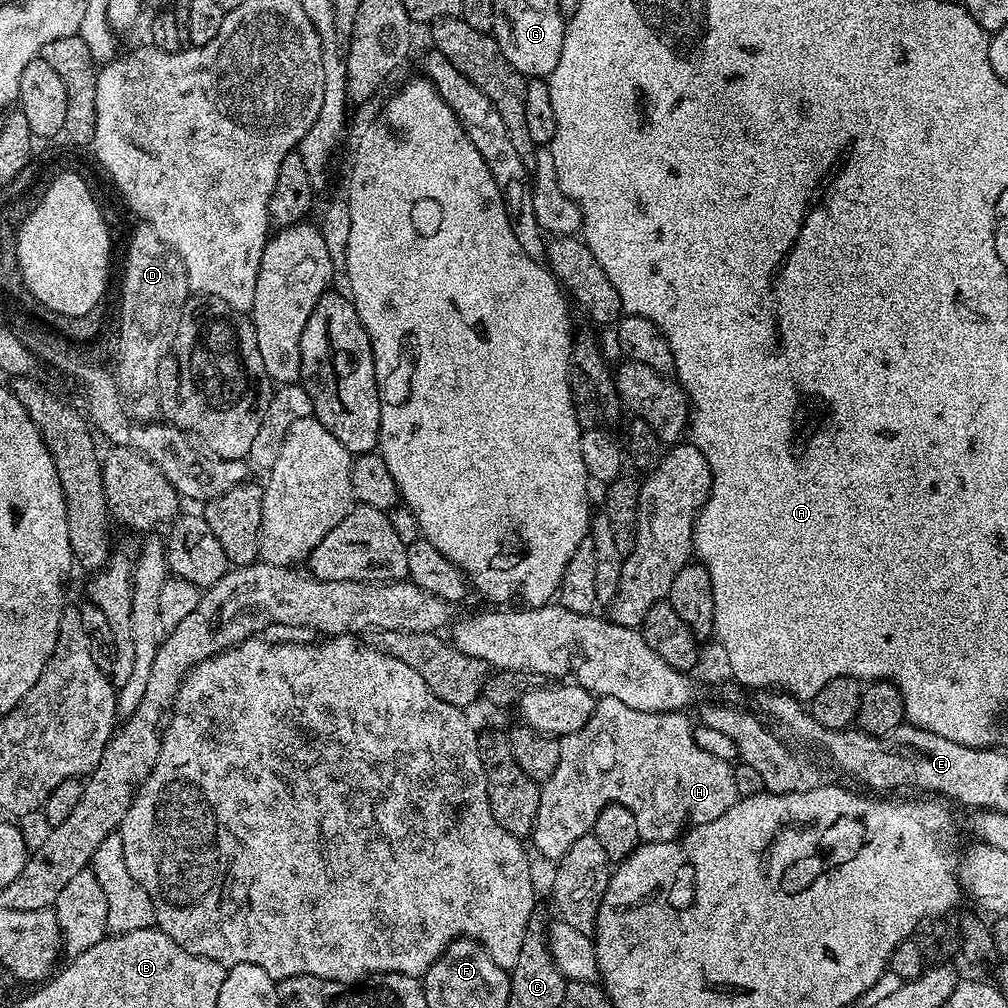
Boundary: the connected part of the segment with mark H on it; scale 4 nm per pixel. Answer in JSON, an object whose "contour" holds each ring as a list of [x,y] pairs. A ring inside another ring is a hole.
{"contour":[[[599,697],[586,726],[574,734],[559,737],[558,767],[548,780],[540,784],[538,814],[534,818],[530,843],[546,859],[559,862],[578,838],[591,833],[593,821],[590,812],[588,816],[588,800],[621,804],[630,810],[644,842],[674,840],[689,826],[714,822],[718,814],[726,814],[738,799],[734,790],[733,765],[722,762],[722,758],[713,758],[699,748],[692,733],[693,721],[688,721],[684,715],[683,711],[630,710],[630,706],[618,702],[618,698]]]}

